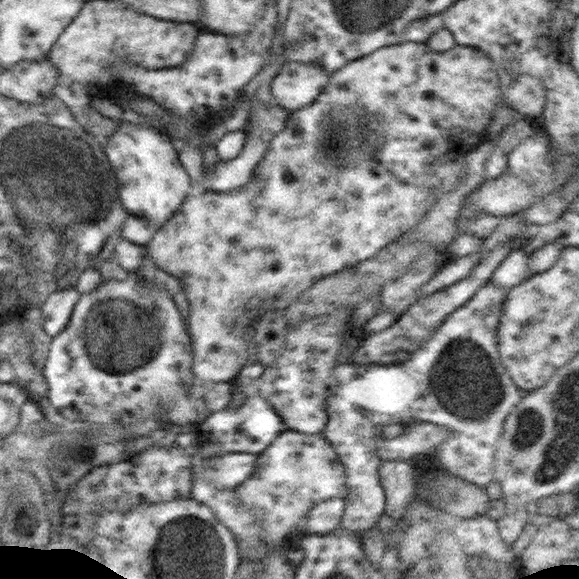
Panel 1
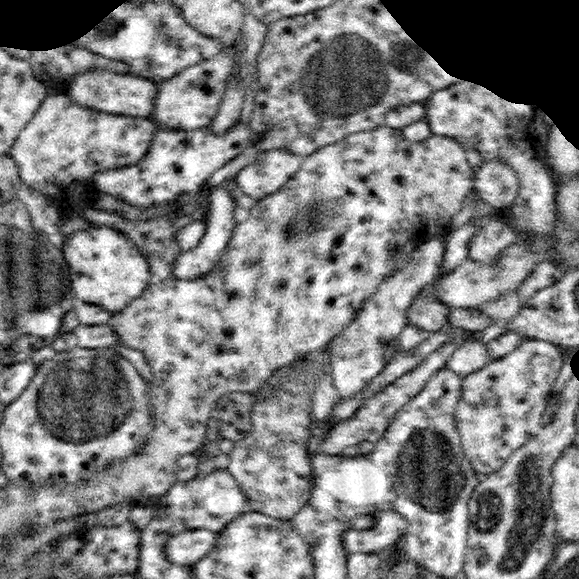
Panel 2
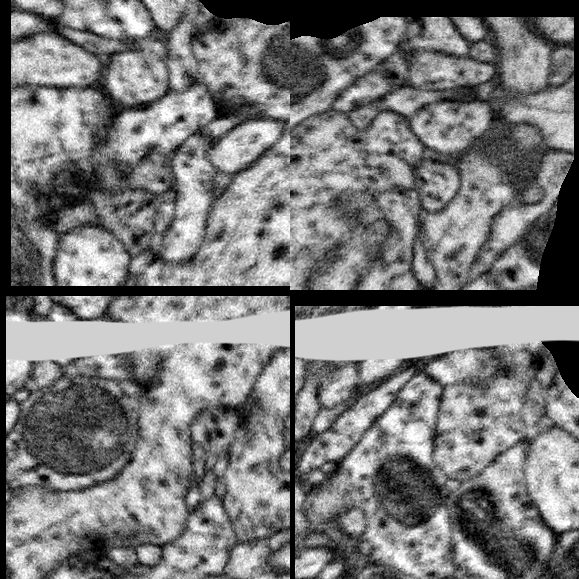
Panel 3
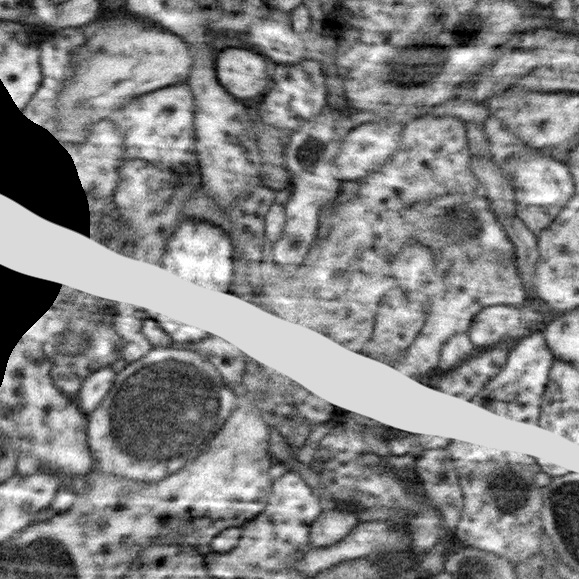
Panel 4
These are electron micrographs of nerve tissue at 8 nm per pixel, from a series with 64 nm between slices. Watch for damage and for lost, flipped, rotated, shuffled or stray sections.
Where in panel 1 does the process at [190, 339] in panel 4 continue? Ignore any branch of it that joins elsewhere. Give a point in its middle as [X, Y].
[146, 163]

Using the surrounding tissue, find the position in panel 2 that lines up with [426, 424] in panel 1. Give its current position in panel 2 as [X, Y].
[398, 517]

